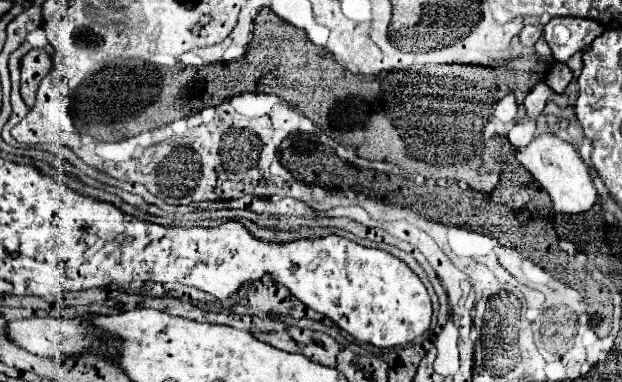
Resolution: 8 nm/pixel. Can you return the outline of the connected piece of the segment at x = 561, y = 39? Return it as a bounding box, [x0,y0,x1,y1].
[544,17,604,62]

